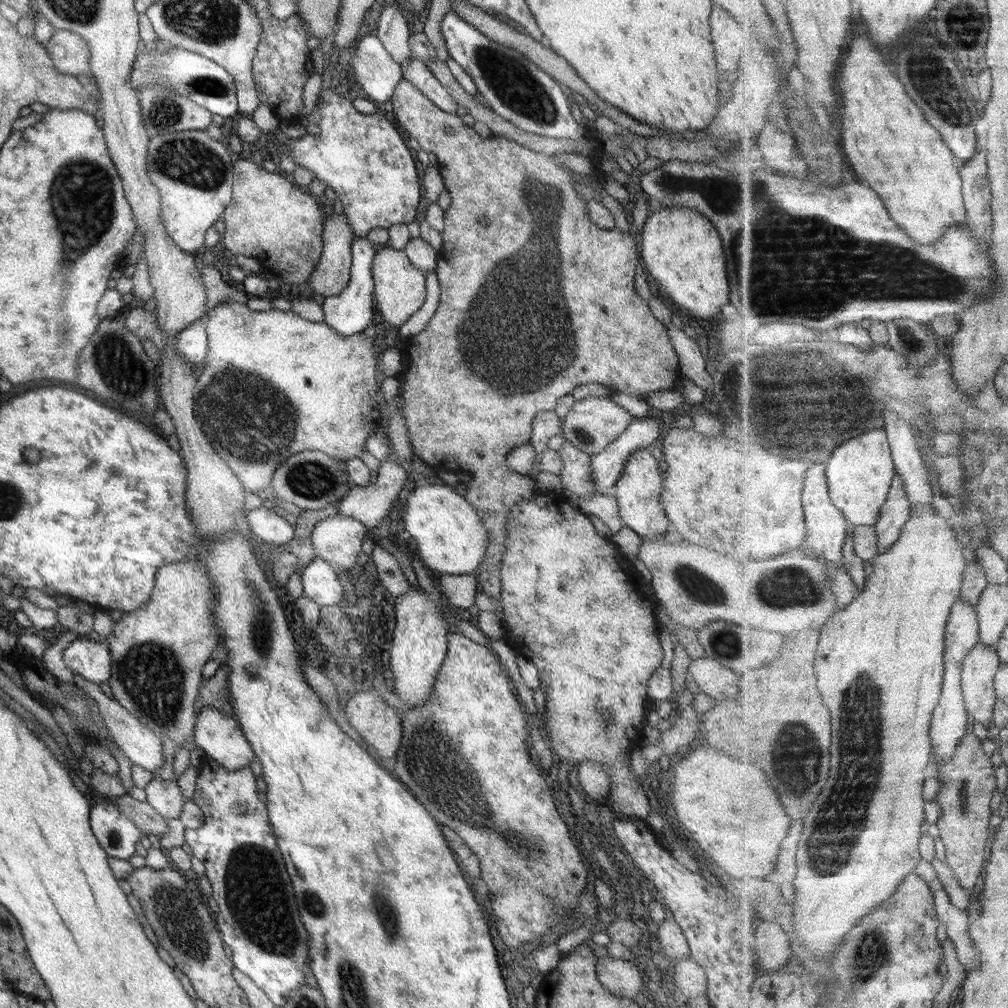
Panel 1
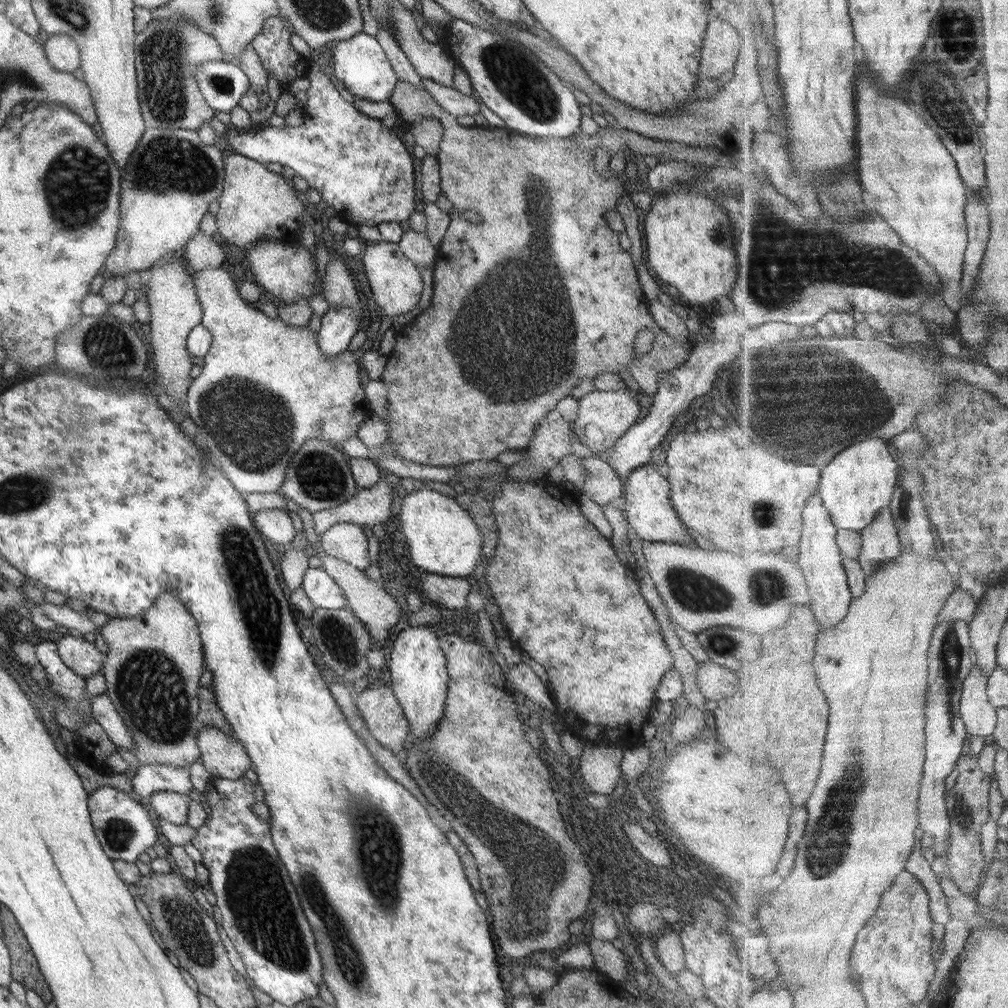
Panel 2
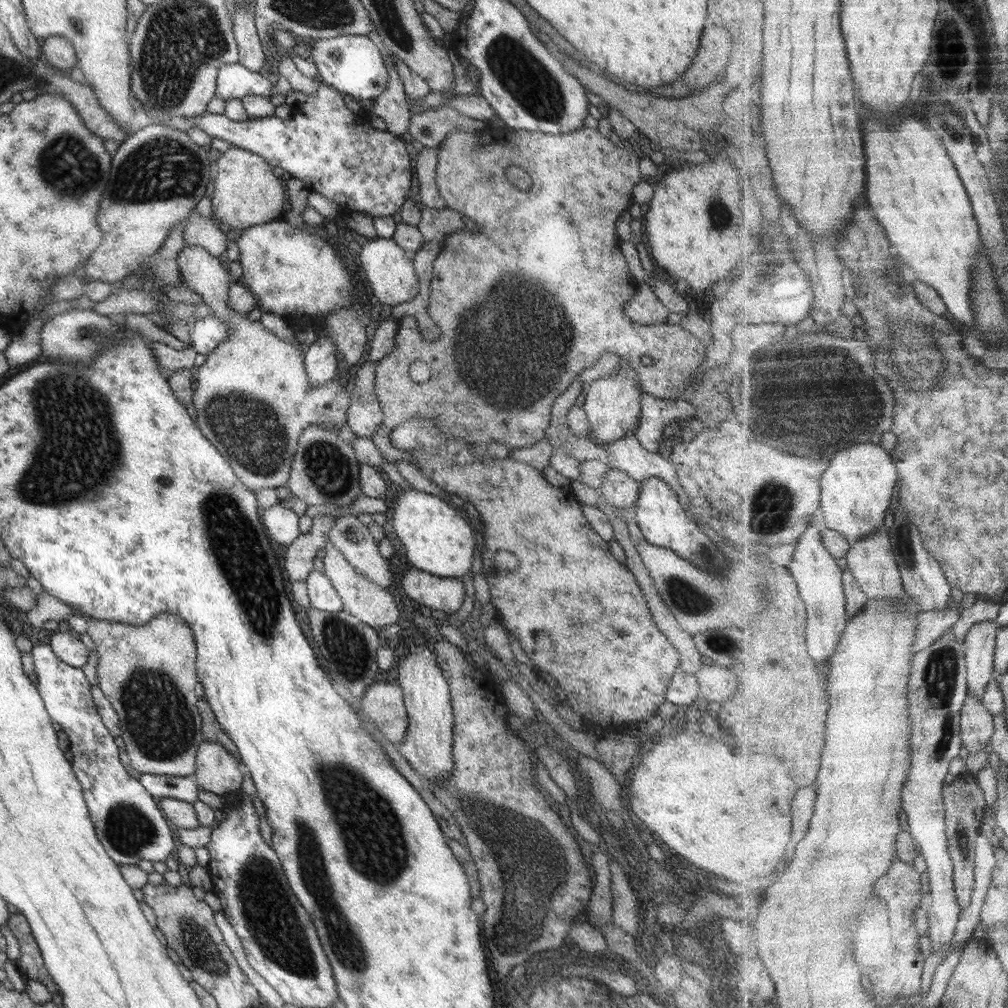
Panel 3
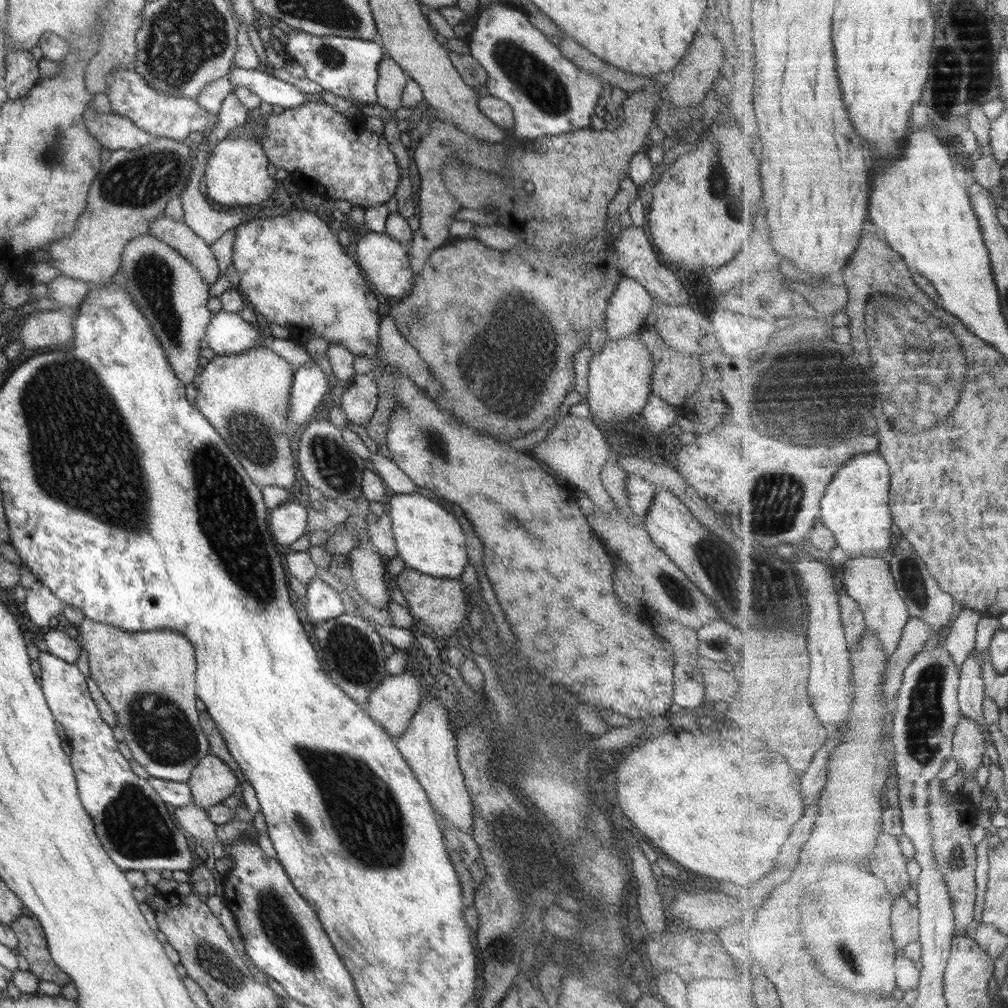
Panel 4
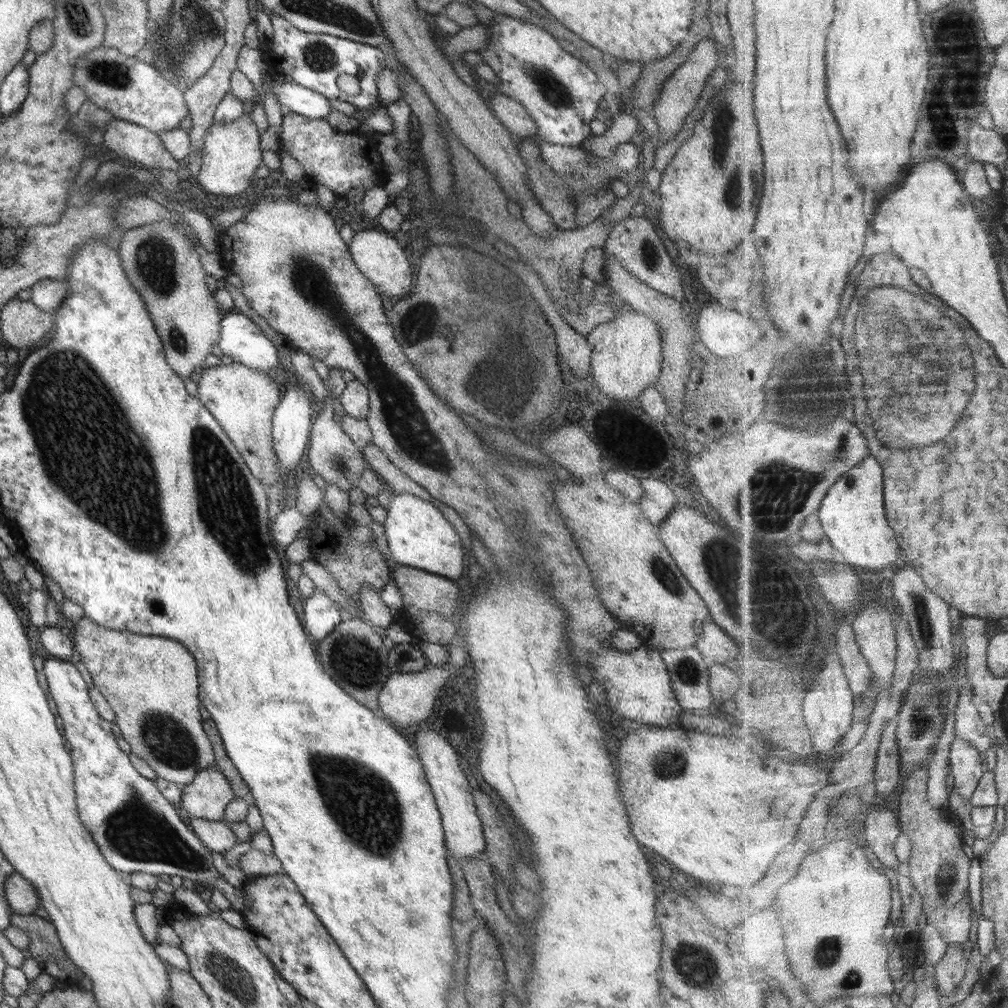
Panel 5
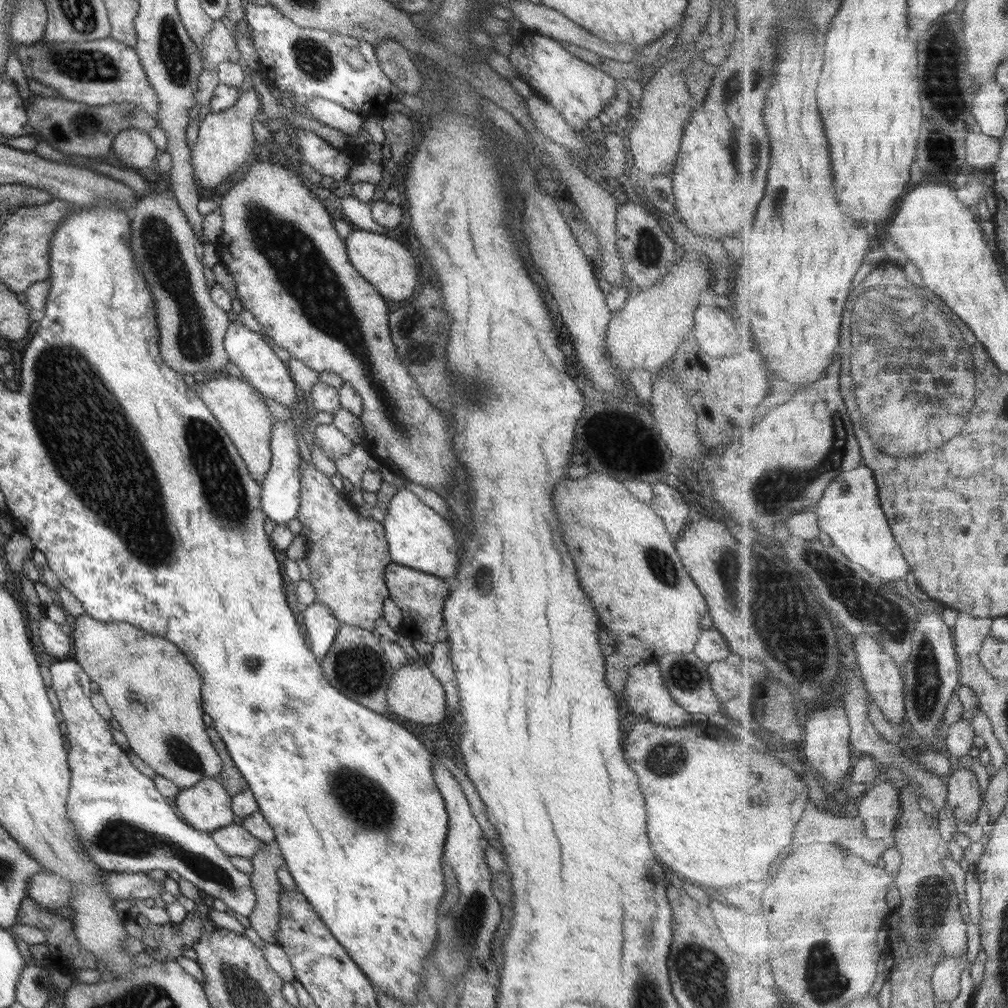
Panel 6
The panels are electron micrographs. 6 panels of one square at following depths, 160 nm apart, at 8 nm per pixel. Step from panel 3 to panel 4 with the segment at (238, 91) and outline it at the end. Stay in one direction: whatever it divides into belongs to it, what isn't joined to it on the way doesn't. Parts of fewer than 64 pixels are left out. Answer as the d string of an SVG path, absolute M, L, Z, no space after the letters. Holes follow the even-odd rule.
M231 67L226 74L233 91L235 88L246 88L256 94L263 102L275 104L283 109L299 106L307 101L304 92L280 79L273 77L270 71L245 70Z

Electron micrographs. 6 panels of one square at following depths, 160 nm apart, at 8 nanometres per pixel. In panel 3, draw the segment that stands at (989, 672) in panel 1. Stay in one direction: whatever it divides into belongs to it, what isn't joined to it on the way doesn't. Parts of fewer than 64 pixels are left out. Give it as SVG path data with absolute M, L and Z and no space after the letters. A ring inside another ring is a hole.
M969 695L962 711L960 727L962 742L968 752L981 752L994 736L994 716L983 706L982 700Z

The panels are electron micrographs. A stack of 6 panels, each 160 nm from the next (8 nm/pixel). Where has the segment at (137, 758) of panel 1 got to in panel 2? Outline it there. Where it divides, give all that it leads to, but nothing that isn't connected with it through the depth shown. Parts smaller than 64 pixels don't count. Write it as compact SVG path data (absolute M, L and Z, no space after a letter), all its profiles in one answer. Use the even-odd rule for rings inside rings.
M105 694L91 700L90 710L92 718L95 718L95 723L101 727L113 745L117 748L124 748L131 754L136 754L131 732L127 730L121 716L117 714L113 704Z

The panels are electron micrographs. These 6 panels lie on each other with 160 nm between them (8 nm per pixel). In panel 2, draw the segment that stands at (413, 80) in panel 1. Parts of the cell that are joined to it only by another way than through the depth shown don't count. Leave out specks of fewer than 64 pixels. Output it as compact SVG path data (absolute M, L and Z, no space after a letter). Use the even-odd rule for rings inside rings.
M420 77L422 87L447 114L467 116L479 113L477 100L460 94L454 87L446 87L431 79Z

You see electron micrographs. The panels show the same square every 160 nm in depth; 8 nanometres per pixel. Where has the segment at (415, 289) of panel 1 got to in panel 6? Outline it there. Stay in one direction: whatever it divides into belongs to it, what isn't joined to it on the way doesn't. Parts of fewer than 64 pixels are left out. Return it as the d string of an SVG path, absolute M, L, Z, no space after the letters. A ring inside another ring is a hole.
M353 229L344 240L345 252L351 266L391 306L411 296L417 278L417 268L404 245L390 237Z

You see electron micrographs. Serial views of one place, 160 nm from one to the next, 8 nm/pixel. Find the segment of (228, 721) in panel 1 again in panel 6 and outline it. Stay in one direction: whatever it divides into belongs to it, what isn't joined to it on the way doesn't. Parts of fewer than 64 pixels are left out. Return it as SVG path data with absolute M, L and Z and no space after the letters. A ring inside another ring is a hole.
M199 779L193 786L180 789L174 798L183 821L191 828L211 834L231 823L230 796L217 779Z

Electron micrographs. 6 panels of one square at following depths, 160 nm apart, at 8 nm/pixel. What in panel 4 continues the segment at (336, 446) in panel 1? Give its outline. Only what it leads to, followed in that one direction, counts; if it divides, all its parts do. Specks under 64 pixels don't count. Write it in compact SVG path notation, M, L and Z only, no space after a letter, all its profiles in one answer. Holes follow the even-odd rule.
M163 214L149 225L149 235L169 245L185 261L191 263L208 288L219 277L217 262L211 250L203 243L201 238L197 238L195 234L192 234L183 222L175 222L175 220ZM263 344L256 347L243 350L239 354L215 355L211 358L197 376L195 387L198 393L194 407L229 446L229 450L255 486L278 486L287 489L295 480L296 469L293 467L288 439L289 397L296 367L287 364Z

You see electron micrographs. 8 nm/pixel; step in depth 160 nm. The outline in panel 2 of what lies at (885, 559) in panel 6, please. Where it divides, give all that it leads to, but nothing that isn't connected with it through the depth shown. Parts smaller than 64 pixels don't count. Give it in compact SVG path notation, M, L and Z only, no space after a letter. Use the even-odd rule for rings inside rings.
M875 437L865 439L847 447L847 450L843 450L843 454L839 454L839 458L835 458L835 462L831 462L831 466L823 470L823 478L821 478L823 482L818 496L830 510L831 518L839 529L861 532L875 520L882 508L889 507L892 503L900 473L901 462L896 458L887 440Z

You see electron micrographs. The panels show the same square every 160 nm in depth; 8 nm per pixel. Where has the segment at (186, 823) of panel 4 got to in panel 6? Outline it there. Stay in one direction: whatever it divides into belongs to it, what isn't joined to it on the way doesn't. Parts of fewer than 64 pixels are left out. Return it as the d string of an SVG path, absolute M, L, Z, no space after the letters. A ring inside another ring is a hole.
M232 822L219 830L213 830L210 838L225 856L241 856L249 860L254 852L264 845L251 837L247 825L237 825Z

